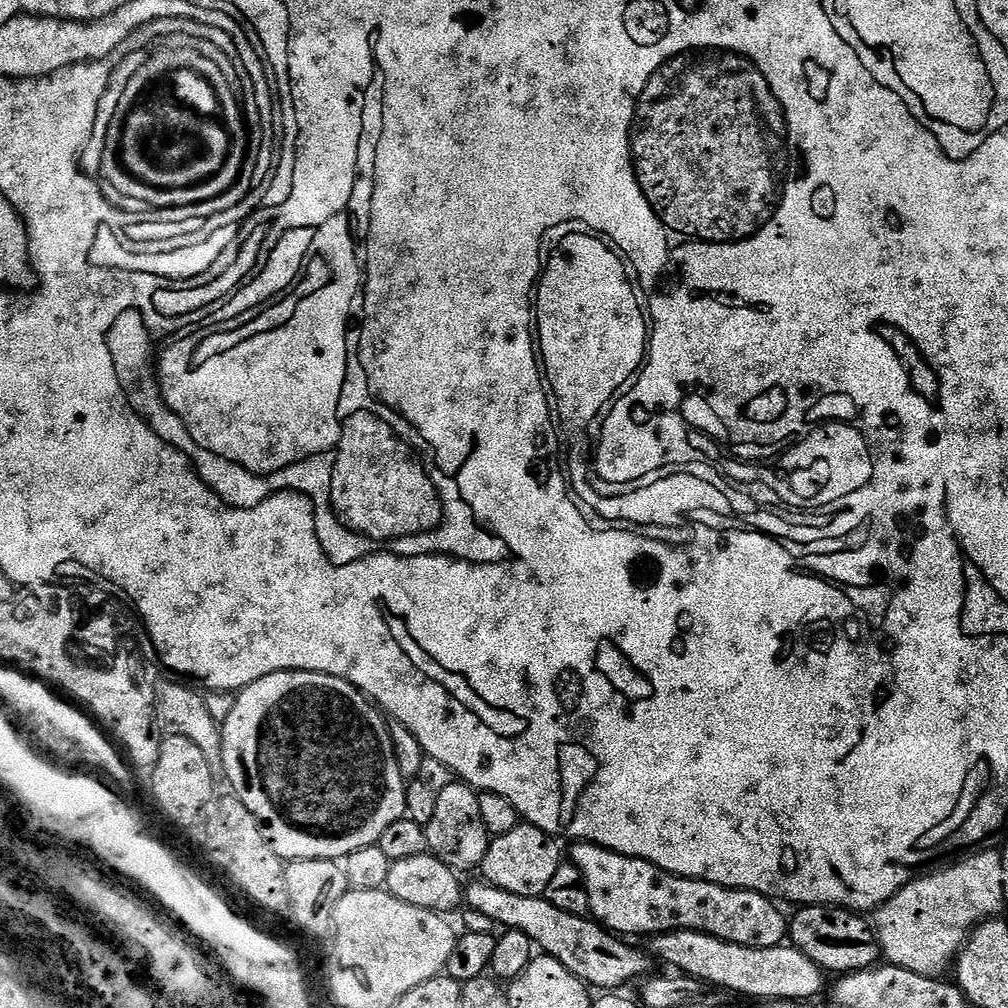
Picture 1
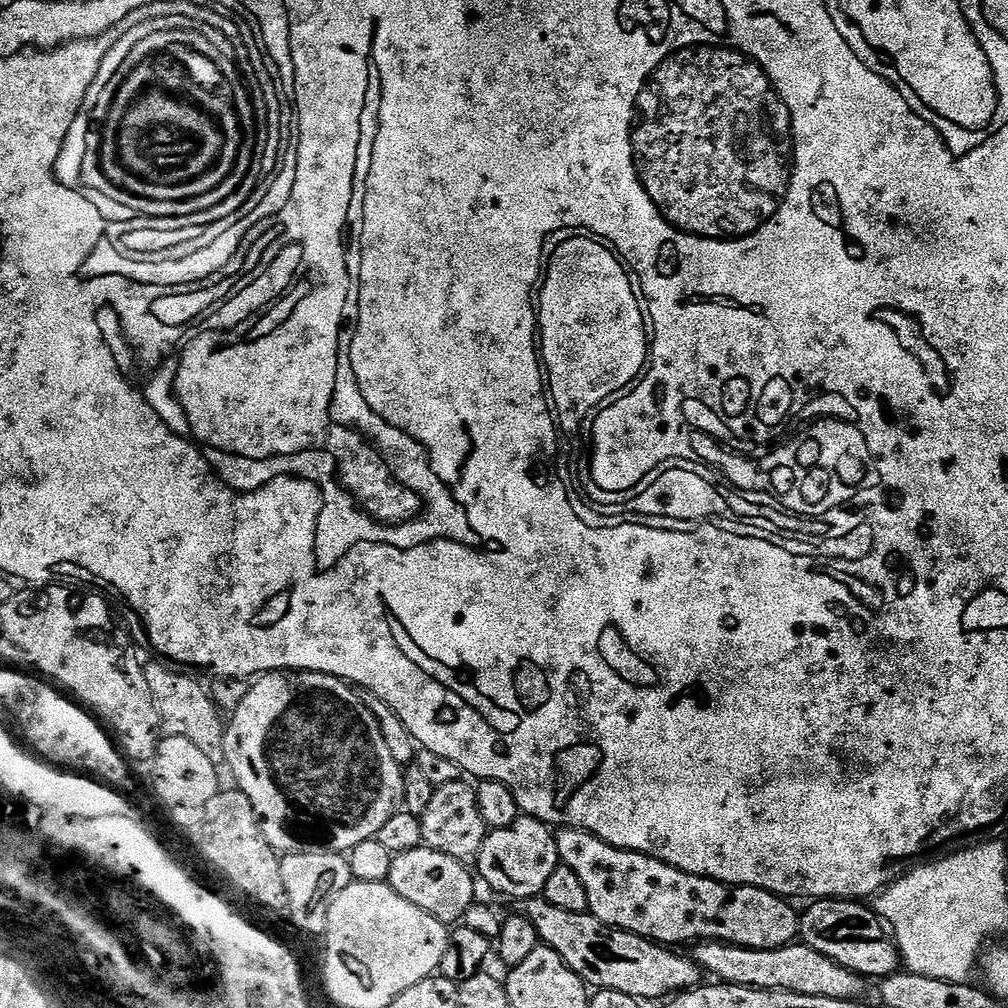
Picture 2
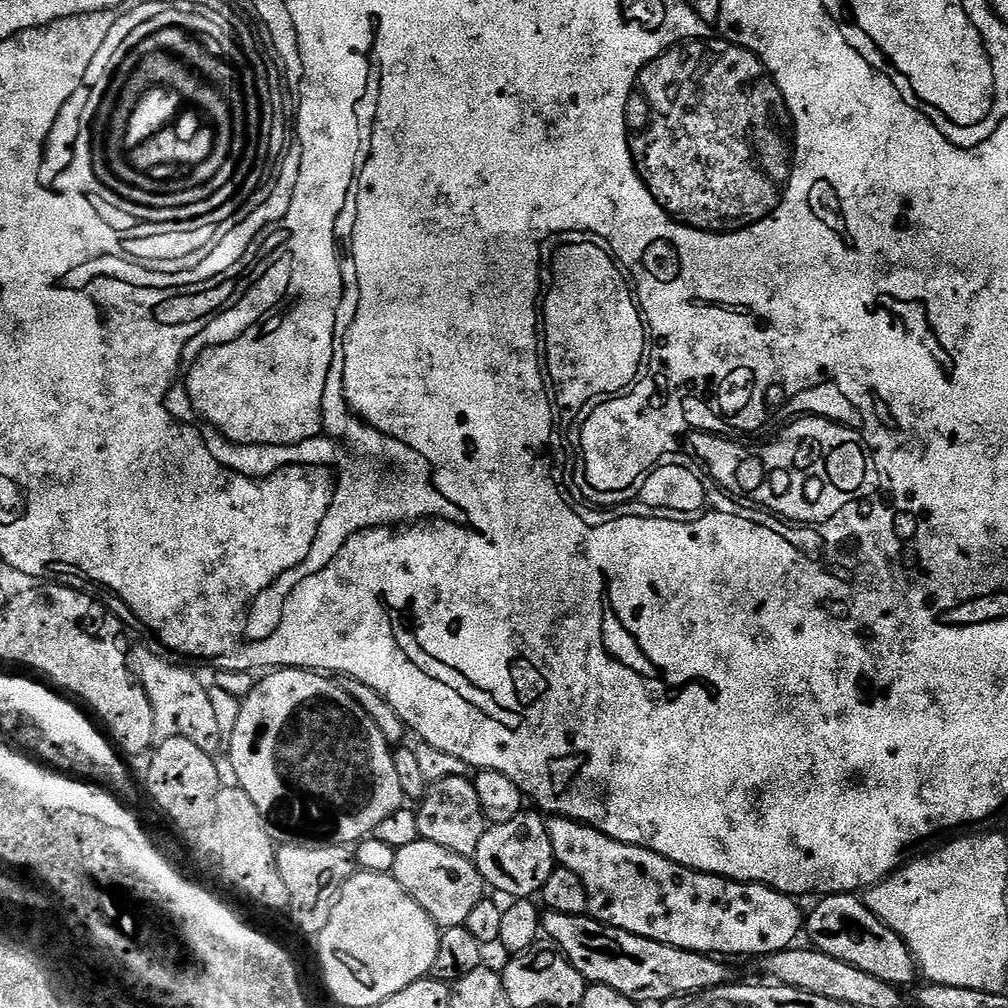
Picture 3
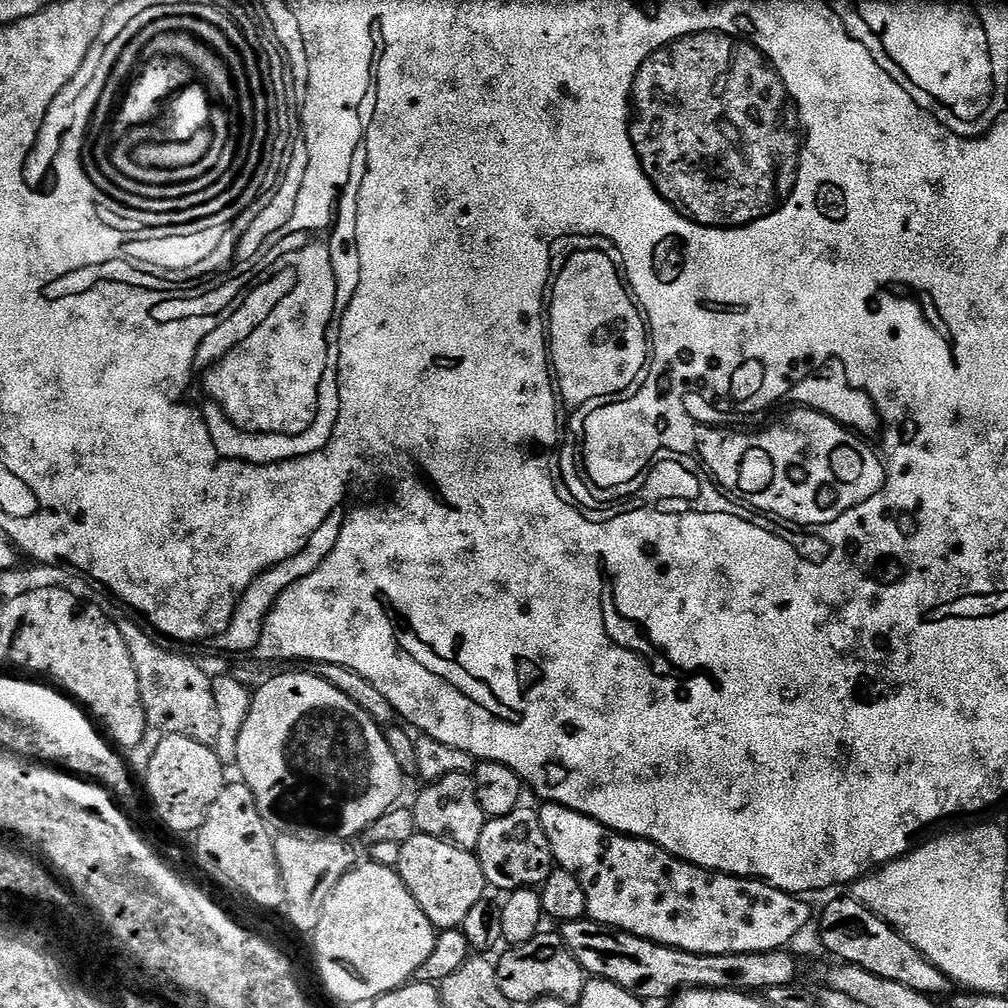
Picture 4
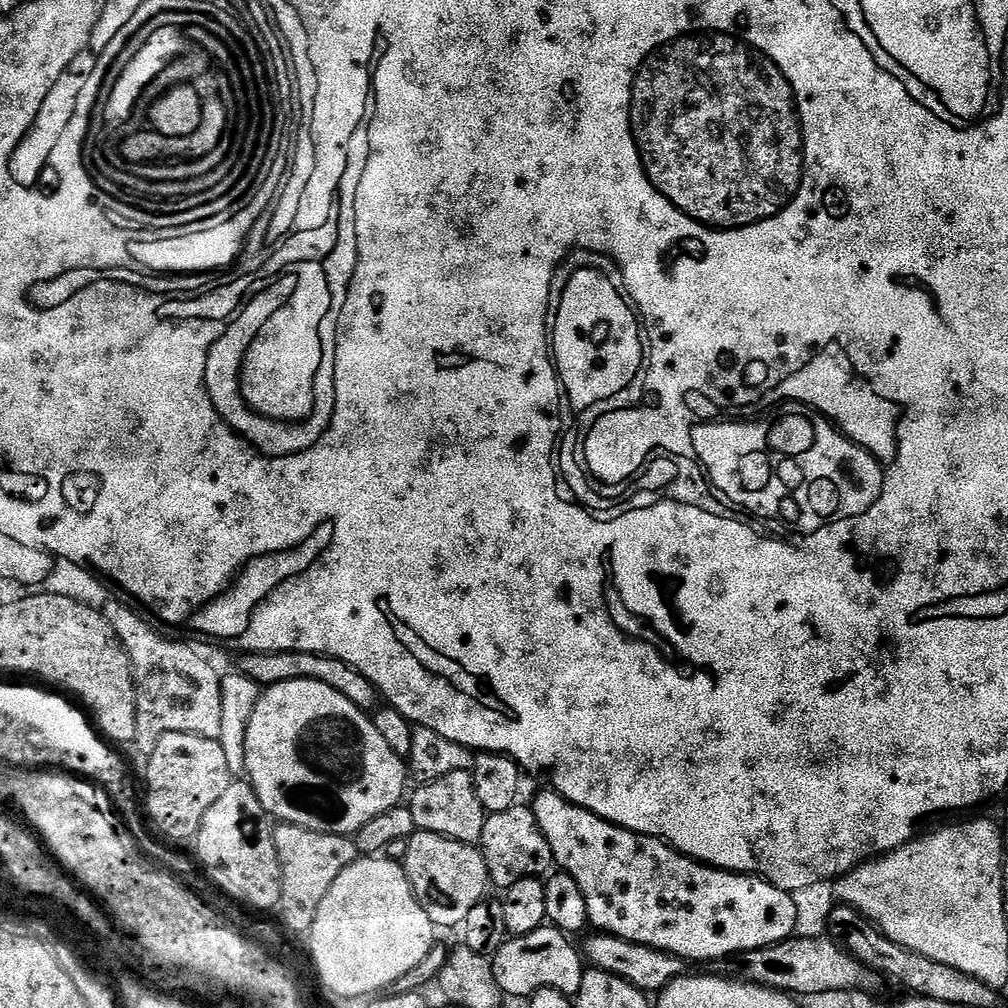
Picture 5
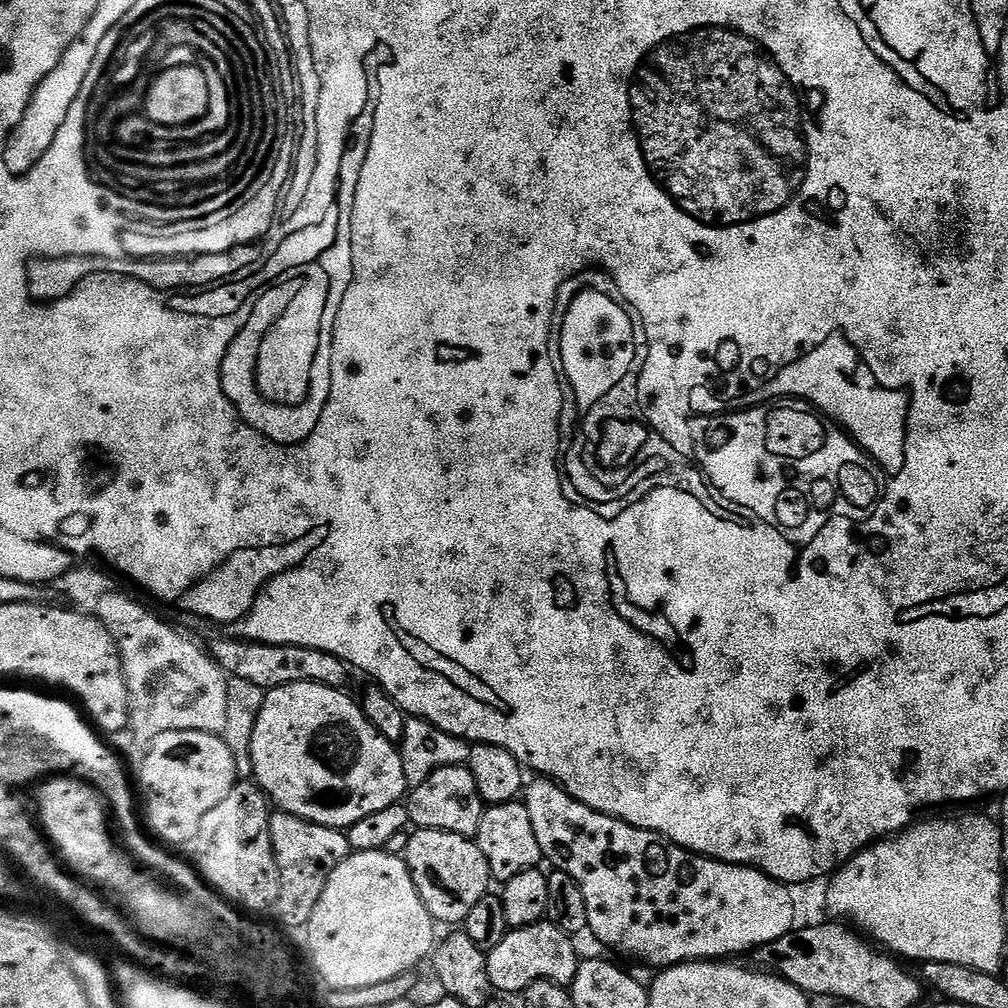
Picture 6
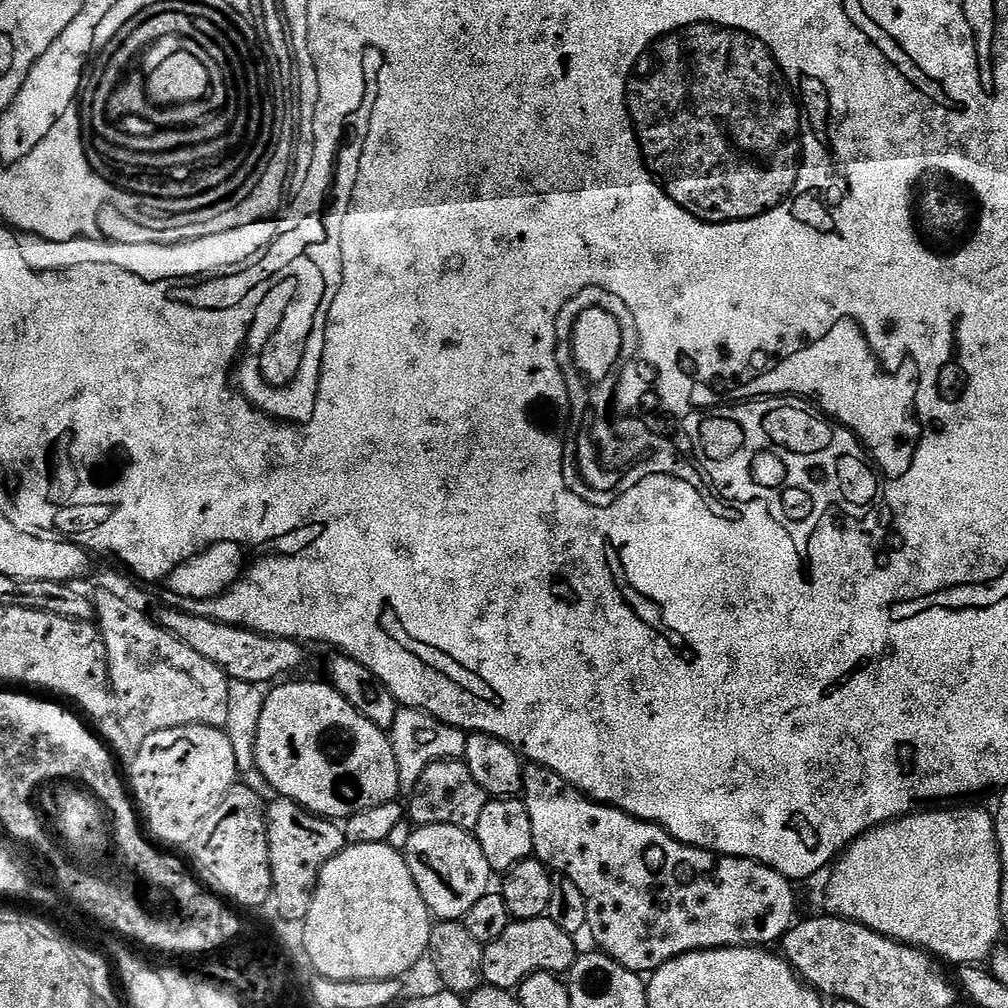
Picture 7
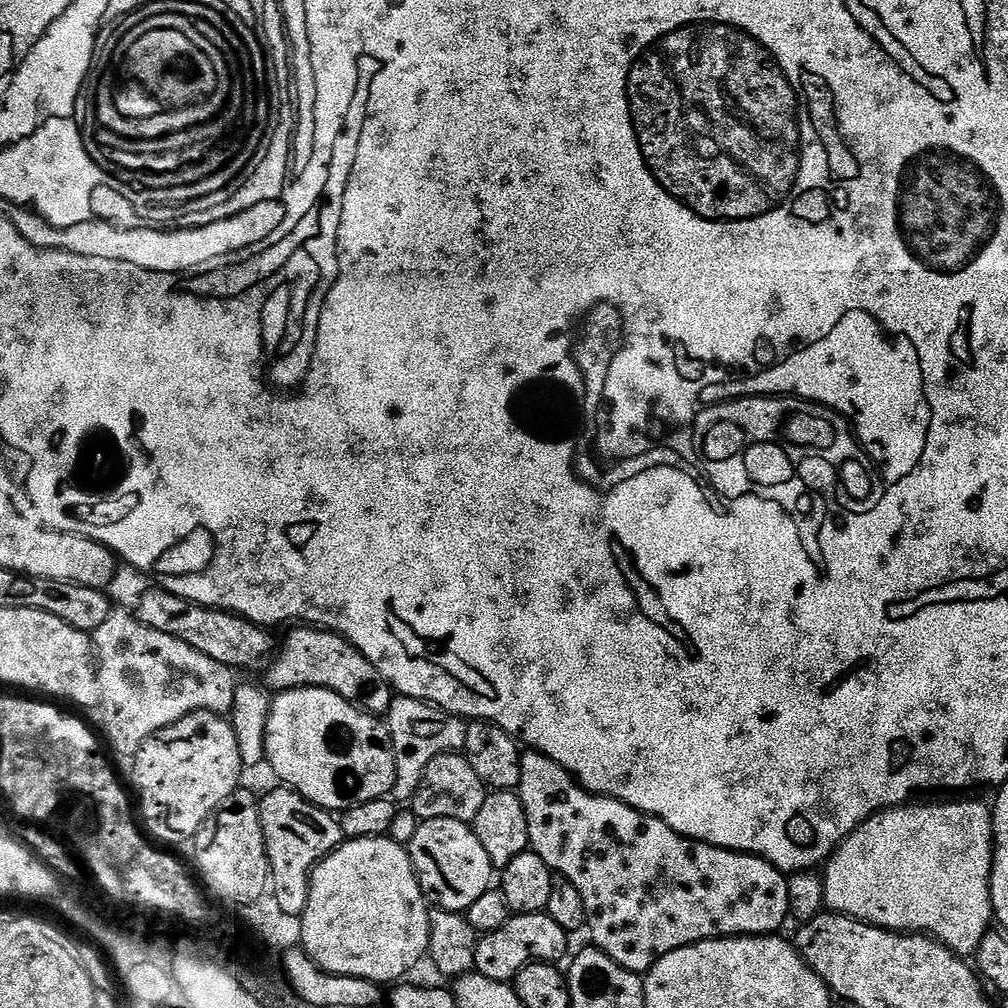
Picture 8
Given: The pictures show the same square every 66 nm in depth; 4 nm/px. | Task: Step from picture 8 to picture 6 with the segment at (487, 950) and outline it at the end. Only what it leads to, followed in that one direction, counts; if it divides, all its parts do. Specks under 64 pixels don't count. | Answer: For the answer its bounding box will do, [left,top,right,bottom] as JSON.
[487,922,582,994]

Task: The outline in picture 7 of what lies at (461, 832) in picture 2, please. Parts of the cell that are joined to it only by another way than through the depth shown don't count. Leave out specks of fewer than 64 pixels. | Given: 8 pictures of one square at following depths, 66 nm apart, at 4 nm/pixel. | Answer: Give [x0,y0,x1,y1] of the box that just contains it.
[406,759,488,830]

